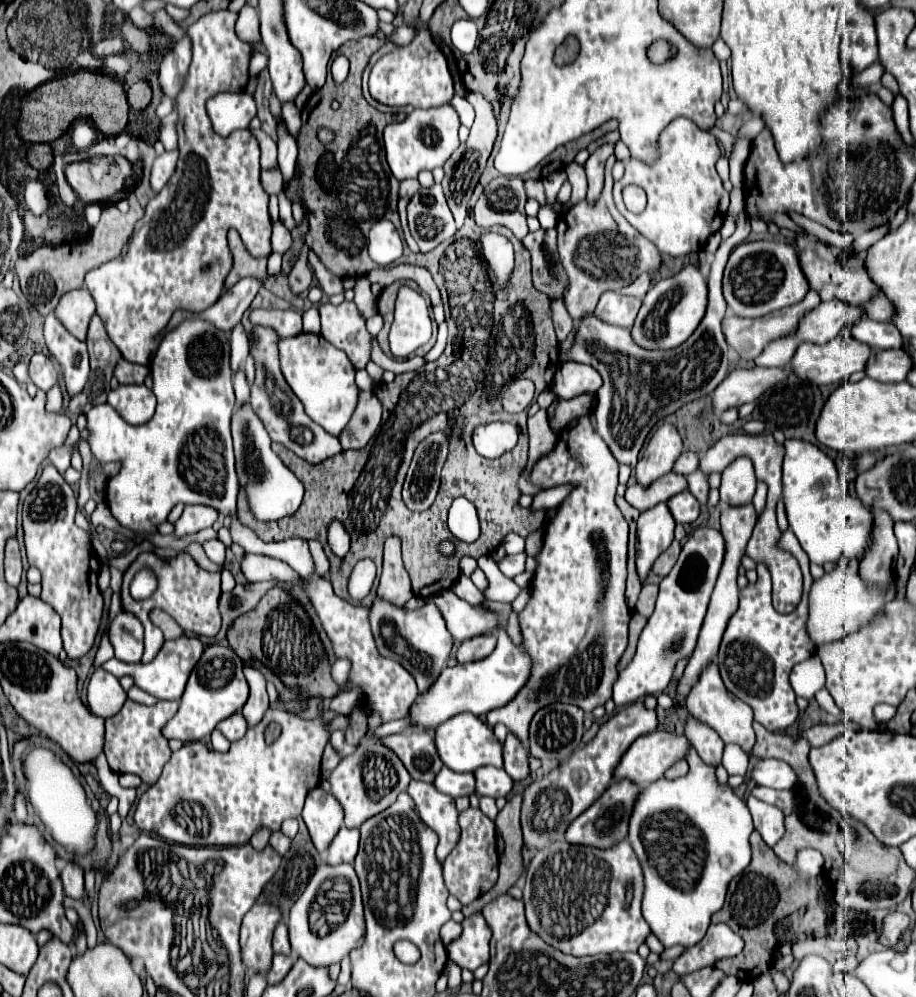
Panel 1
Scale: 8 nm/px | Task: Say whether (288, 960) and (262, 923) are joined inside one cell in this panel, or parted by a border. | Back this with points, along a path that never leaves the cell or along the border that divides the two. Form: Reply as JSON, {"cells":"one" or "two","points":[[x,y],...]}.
{"cells":"two","points":[[267,976],[267,974],[269,974],[270,972],[272,961],[275,954]]}

